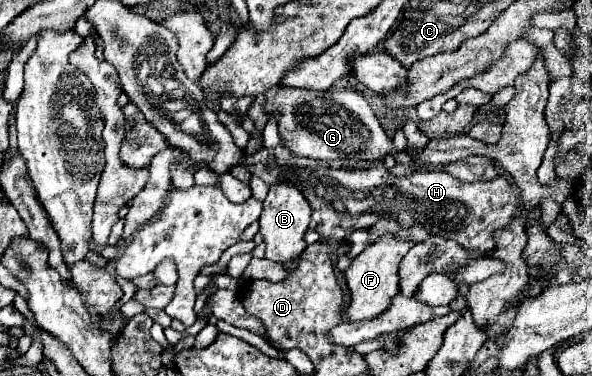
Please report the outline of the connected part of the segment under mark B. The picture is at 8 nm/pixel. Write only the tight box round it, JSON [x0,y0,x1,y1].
[260,182,312,262]

